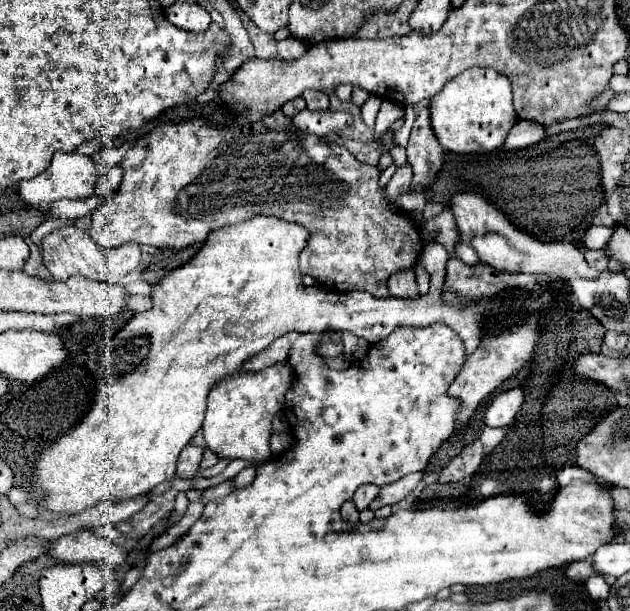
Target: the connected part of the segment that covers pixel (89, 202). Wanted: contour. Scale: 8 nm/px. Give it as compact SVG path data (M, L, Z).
M88 196L82 200L58 200L54 204L50 204L48 216L50 218L78 218L78 216L86 216L92 214L100 202L104 202L104 198L98 196Z

